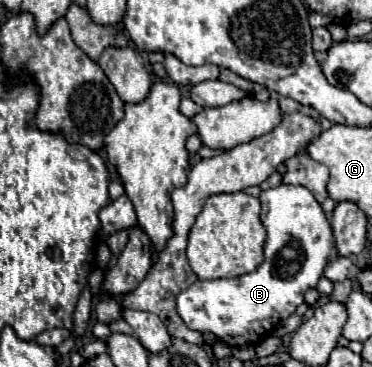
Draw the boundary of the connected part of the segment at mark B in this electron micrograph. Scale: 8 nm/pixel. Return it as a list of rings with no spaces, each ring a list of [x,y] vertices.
[[[282,183],[262,191],[260,203],[260,221],[268,235],[264,261],[258,269],[234,279],[198,279],[176,297],[176,311],[188,329],[214,333],[230,347],[256,345],[258,339],[264,339],[280,321],[288,319],[296,307],[304,303],[304,293],[318,285],[328,253],[334,247],[330,223],[308,189]]]

